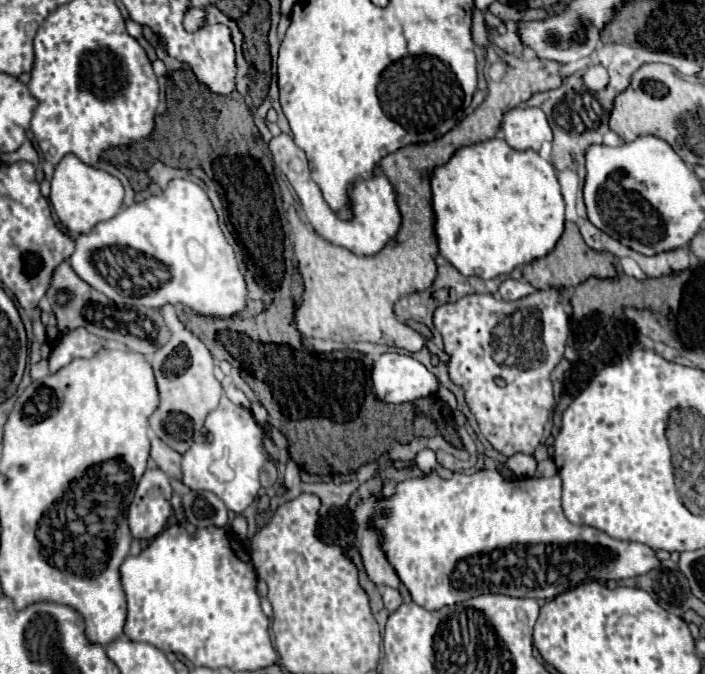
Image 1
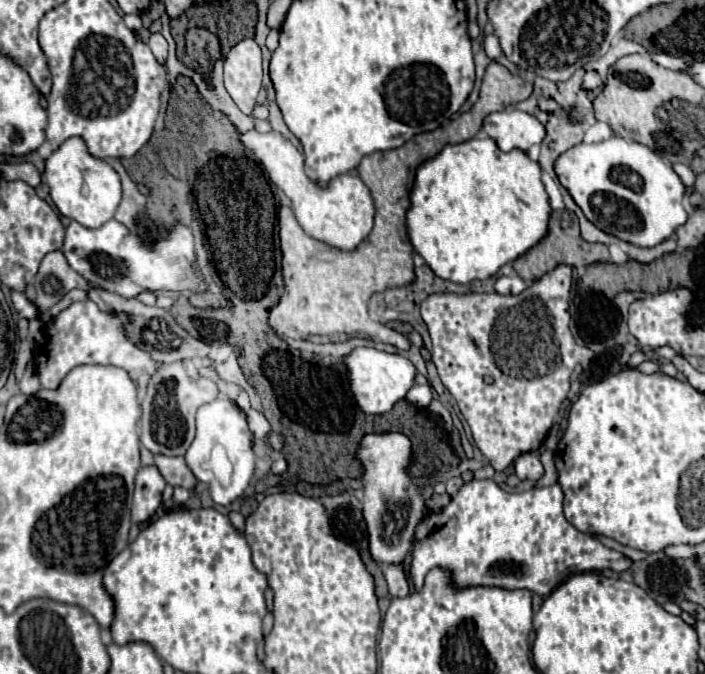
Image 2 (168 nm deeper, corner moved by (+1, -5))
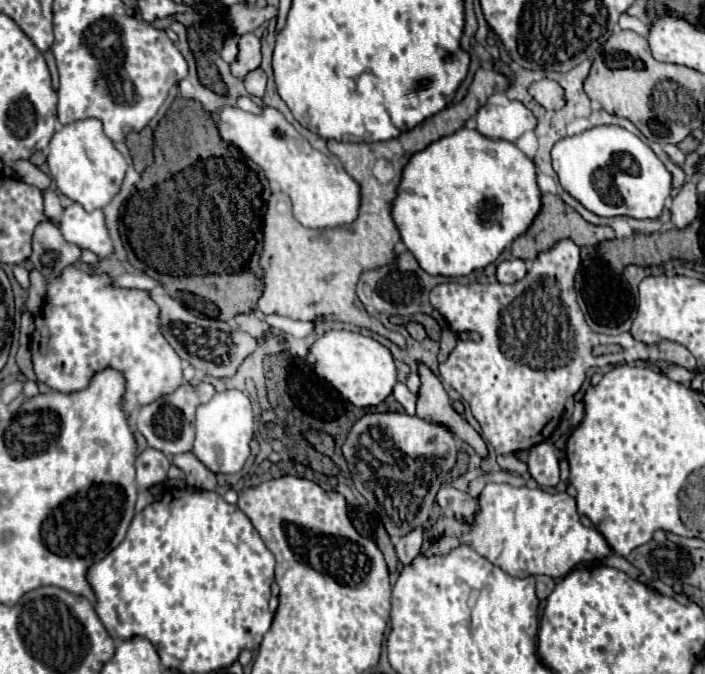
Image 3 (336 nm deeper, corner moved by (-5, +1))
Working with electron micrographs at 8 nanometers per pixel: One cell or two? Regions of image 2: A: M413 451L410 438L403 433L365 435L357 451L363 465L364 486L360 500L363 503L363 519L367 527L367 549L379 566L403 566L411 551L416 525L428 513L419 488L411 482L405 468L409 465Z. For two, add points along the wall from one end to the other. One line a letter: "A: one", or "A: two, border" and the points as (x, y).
A: one

